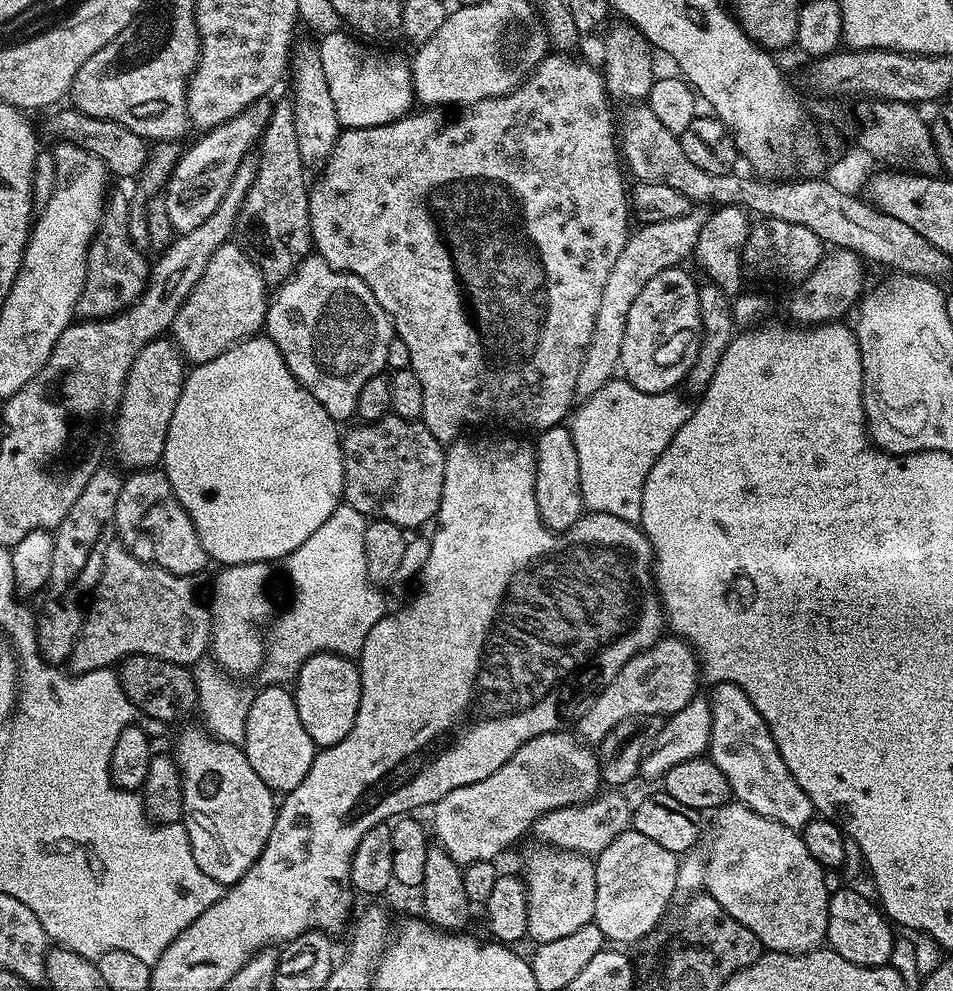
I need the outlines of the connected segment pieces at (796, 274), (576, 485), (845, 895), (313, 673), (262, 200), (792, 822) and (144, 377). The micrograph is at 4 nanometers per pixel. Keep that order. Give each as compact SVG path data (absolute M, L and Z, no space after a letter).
M765 217L758 226L749 229L748 240L743 248L745 273L752 279L778 280L797 284L817 268L824 253L824 243L812 230L800 223L784 222Z
M555 424L553 428L547 428L535 438L534 494L538 502L538 514L550 530L564 532L574 526L574 522L578 522L586 512L582 498L582 482L578 474L578 450L574 450L572 429L564 424Z
M843 886L837 893L829 895L826 944L832 951L842 954L846 962L854 962L867 968L882 968L891 961L888 959L892 956L894 928L883 911L869 900L849 886Z
M319 652L306 658L294 681L294 695L298 718L302 718L302 726L306 726L306 734L310 734L317 749L334 746L350 734L350 726L354 726L354 718L358 714L361 694L360 670L349 657Z
M291 103L276 104L258 141L254 184L242 202L236 222L235 239L258 266L269 286L279 286L293 275L305 256L313 251L308 209L309 185L304 184L306 166L298 150Z
M718 684L711 691L712 721L707 755L726 776L733 797L754 810L754 814L762 814L762 818L803 830L814 818L812 803L802 786L794 782L794 774L790 774L786 762L782 762L782 754L778 754L778 746L762 714L754 710L754 702L750 702L736 684Z
M171 339L152 340L136 355L128 371L124 393L120 399L120 408L116 411L114 423L110 428L110 452L111 455L112 452L116 455L115 463L121 469L148 470L163 461L170 418L174 414L174 406L178 406L178 398L182 394L185 375L185 361L181 357L180 349Z

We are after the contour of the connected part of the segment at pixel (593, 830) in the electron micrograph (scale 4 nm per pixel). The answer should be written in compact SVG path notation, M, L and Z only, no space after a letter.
M604 790L582 804L550 810L550 814L536 820L534 833L540 839L537 841L549 848L561 848L567 852L580 852L584 856L595 857L606 850L606 846L610 846L618 834L629 831L633 809L630 804L628 808L627 802L620 795L616 790Z

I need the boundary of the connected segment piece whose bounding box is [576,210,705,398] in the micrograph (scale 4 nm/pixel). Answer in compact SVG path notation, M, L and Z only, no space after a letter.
M699 211L688 212L682 218L670 218L670 222L654 222L637 227L637 232L635 229L629 235L626 246L622 254L618 254L618 262L614 262L614 270L610 270L610 278L606 278L606 286L602 289L602 303L594 317L594 334L590 334L590 346L582 358L582 370L578 370L577 397L594 395L617 375L630 306L634 306L634 298L642 294L642 286L646 286L646 282L650 282L654 274L683 265L684 259L687 256L689 259L695 253L705 217L705 213Z

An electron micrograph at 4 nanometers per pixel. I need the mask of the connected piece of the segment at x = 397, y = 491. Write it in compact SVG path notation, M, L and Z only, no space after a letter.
M391 414L360 422L349 432L343 433L340 449L344 467L343 503L357 508L365 518L379 518L386 522L396 523L405 530L420 530L424 523L435 521L436 511L442 502L442 482L444 481L445 445L430 434L430 430L420 420L407 420Z

